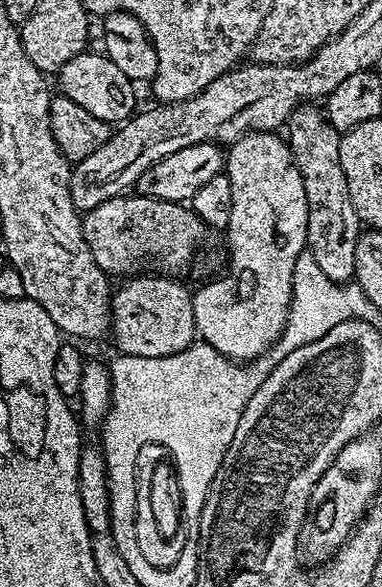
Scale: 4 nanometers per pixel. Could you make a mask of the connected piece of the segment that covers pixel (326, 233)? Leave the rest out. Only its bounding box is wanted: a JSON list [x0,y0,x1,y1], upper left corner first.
[287,104,363,283]

